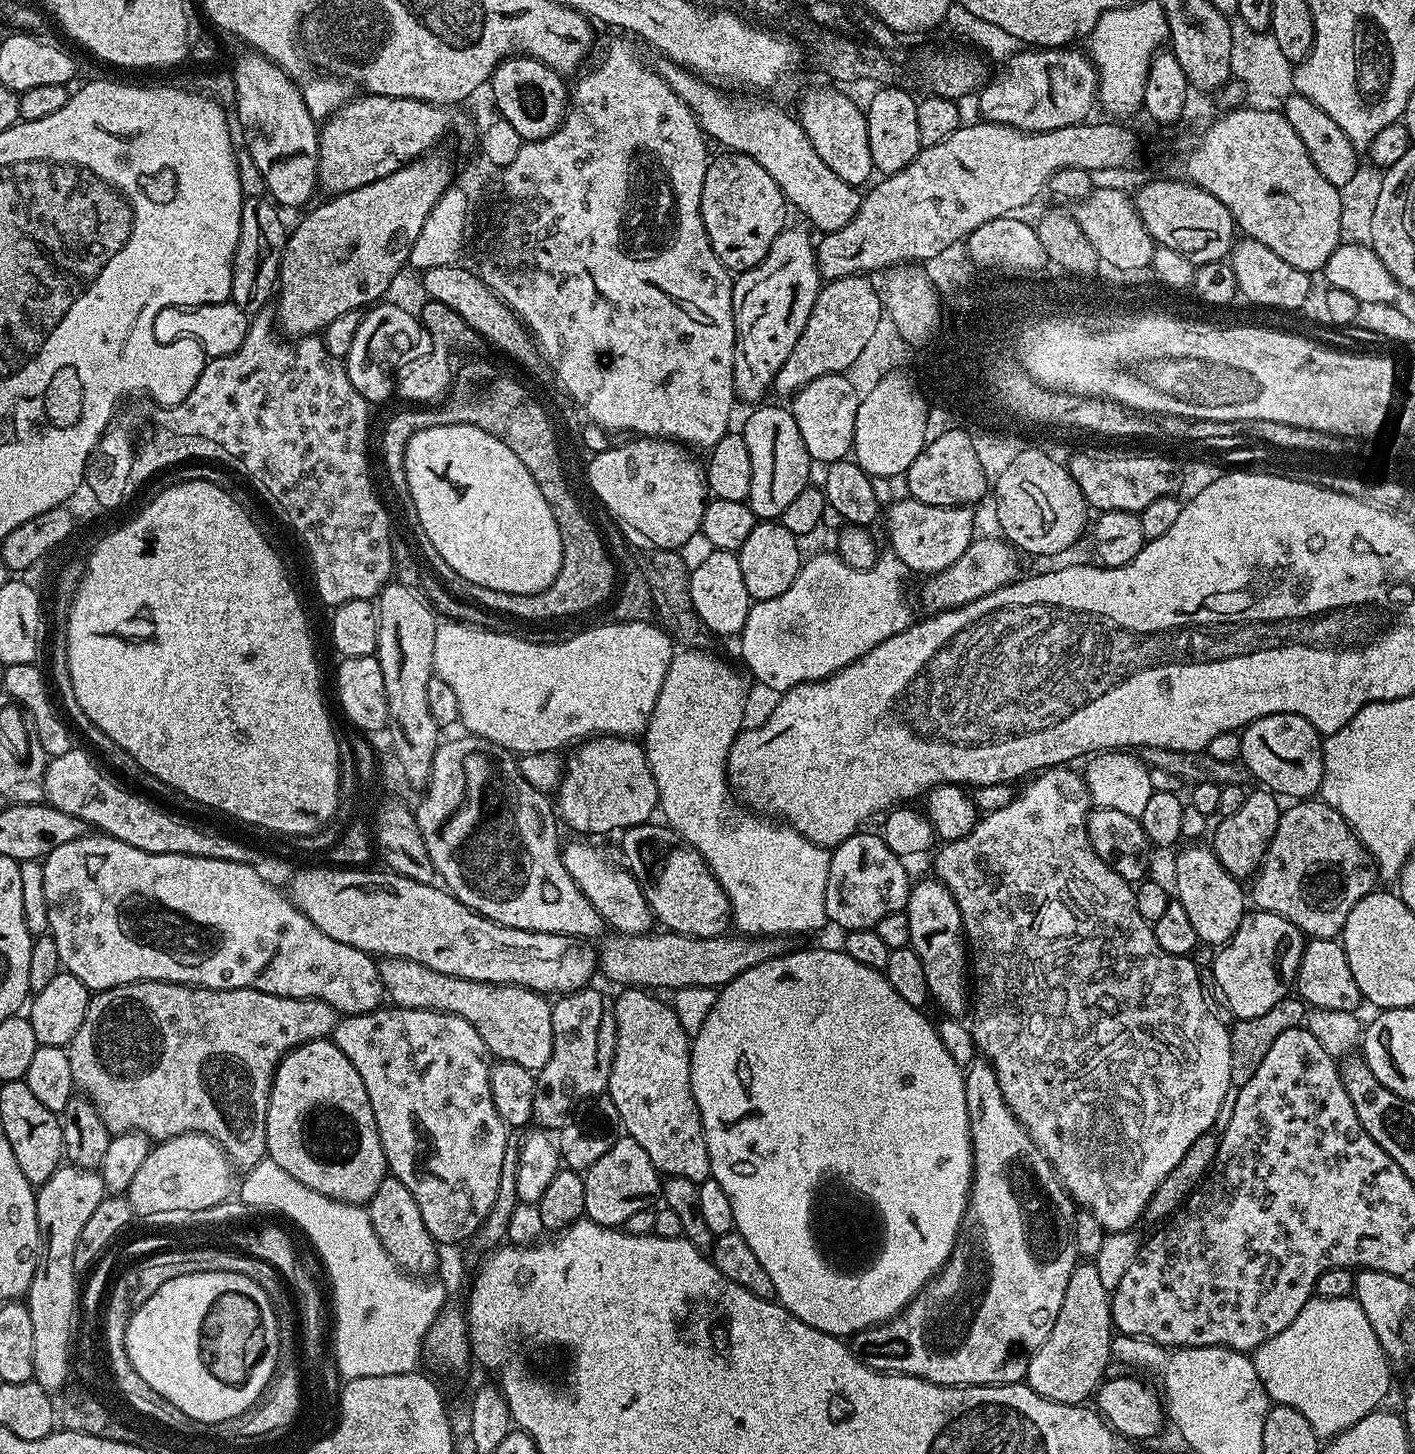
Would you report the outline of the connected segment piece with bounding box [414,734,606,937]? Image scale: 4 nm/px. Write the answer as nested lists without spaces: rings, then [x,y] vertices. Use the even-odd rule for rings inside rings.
[[[471,734],[461,737],[461,740],[445,739],[437,747],[432,777],[423,789],[425,792],[420,805],[414,808],[418,830],[430,854],[430,862],[434,862],[437,877],[441,881],[444,879],[443,887],[470,911],[493,920],[503,928],[563,936],[593,932],[603,937],[606,925],[602,914],[594,910],[590,898],[582,894],[564,865],[562,839],[556,833],[558,816],[553,801],[526,782],[513,753],[495,746],[481,746],[477,737]]]

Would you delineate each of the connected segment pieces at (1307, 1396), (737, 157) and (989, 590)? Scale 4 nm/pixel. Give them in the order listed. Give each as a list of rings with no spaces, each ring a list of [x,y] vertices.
[[[1355,1295],[1342,1298],[1316,1296],[1308,1300],[1306,1306],[1302,1306],[1302,1310],[1298,1310],[1298,1314],[1292,1318],[1290,1326],[1286,1326],[1286,1330],[1255,1349],[1252,1361],[1258,1370],[1258,1378],[1268,1392],[1269,1401],[1273,1405],[1285,1404],[1298,1410],[1298,1414],[1310,1422],[1321,1438],[1336,1436],[1354,1422],[1366,1418],[1366,1414],[1377,1411],[1392,1384],[1394,1371],[1382,1350],[1382,1342],[1378,1342],[1378,1334],[1374,1334],[1374,1326],[1370,1326],[1370,1318],[1366,1318],[1366,1310],[1362,1310]]]
[[[725,151],[711,161],[706,170],[706,182],[702,186],[700,209],[706,234],[714,246],[714,254],[724,267],[739,274],[758,266],[766,258],[774,238],[786,227],[784,208],[786,201],[778,182],[746,154]]]
[[[999,535],[984,536],[973,539],[970,546],[966,546],[966,554],[954,562],[954,566],[946,566],[946,570],[933,572],[920,588],[920,604],[928,614],[945,612],[951,608],[961,608],[986,594],[994,594],[1007,584],[1013,584],[1021,575],[1020,564],[1016,561],[1017,551],[1007,540]]]

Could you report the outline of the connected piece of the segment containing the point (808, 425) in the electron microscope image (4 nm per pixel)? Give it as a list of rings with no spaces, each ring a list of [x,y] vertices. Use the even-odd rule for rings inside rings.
[[[841,373],[816,378],[795,393],[790,404],[807,452],[815,463],[822,462],[824,466],[845,459],[851,453],[860,392],[848,378]]]

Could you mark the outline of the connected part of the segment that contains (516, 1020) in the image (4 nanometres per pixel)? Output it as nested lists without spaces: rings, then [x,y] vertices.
[[[393,956],[381,959],[378,967],[387,999],[395,1007],[445,1012],[466,1018],[466,1022],[478,1030],[478,1038],[482,1038],[497,1061],[518,1062],[518,1066],[539,1070],[551,1057],[554,1046],[552,1004],[544,1001],[547,999],[541,993],[519,988],[517,984],[487,984],[454,978],[450,974],[438,974],[438,970],[430,970],[418,962]]]

